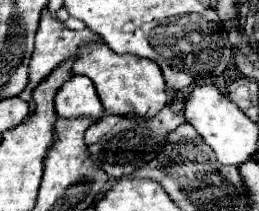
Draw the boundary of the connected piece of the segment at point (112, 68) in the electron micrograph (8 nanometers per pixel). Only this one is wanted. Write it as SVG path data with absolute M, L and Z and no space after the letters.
M104 42L82 44L78 48L72 72L88 76L94 82L106 114L136 114L148 118L166 106L166 84L160 68L156 68L152 60L144 60L132 54L118 56Z

